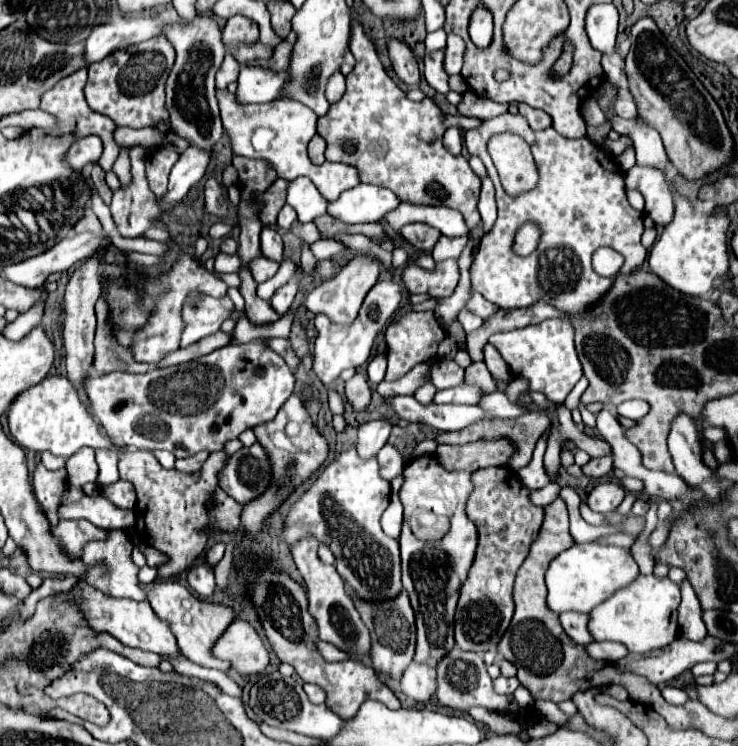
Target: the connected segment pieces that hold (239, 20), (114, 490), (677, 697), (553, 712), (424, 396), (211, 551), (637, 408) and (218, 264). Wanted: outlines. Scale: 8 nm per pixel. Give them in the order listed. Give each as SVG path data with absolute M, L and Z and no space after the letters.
M243 15L231 17L223 27L223 43L227 45L243 45L253 43L257 39L259 39L259 27Z
M117 481L105 486L101 489L100 494L115 503L117 507L123 507L123 509L133 509L135 507L135 489L127 481Z
M663 687L663 697L665 701L673 703L673 705L683 705L683 689L677 689L677 687Z
M538 700L535 702L535 710L538 715L548 721L562 725L567 722L569 717L565 715L557 704L552 701Z
M428 381L425 383L425 385L421 386L416 392L415 392L415 399L419 401L423 405L428 405L432 402L433 397L435 393L437 392L436 387L432 384L431 381Z
M215 543L215 545L211 545L211 547L205 551L205 561L207 561L209 565L217 565L217 563L221 561L223 553L225 553L225 545L223 545L223 543Z
M629 399L629 401L623 401L621 405L617 405L617 411L621 417L641 419L649 413L649 403L643 399Z
M215 255L215 271L223 271L223 273L239 273L241 269L241 261L237 255Z

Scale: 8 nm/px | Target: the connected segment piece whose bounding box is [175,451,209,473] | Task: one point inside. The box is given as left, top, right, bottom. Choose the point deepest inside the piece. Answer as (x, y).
(190, 464)

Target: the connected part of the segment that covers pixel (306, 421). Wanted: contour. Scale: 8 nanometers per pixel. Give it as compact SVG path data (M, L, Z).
M291 395L285 401L285 405L279 409L279 413L273 421L257 425L257 427L253 427L253 431L271 461L271 485L261 497L255 497L253 501L249 501L249 505L243 505L241 525L249 533L259 535L263 531L265 519L269 519L279 509L279 505L283 505L285 499L325 463L325 459L329 455L329 445L327 445L327 439L317 431L315 423L311 421L307 409L303 407L301 399L297 395Z

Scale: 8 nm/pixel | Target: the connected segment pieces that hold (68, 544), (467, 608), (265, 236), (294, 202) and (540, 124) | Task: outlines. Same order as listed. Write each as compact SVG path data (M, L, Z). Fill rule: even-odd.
M61 519L59 525L53 529L53 535L61 541L61 545L69 555L81 557L83 545L95 539L105 539L107 531L95 527L85 519Z
M483 467L473 471L473 493L465 505L467 517L477 525L479 545L469 577L459 593L455 611L455 643L463 651L485 653L497 647L513 617L513 581L531 543L537 539L543 509L529 501L529 489L513 469Z
M263 227L261 231L261 253L277 263L283 259L283 239L271 227Z
M297 177L295 181L291 181L287 189L287 203L297 211L301 223L313 221L315 217L323 215L327 209L325 197L307 177Z
M519 103L517 107L519 107L519 111L521 111L525 117L529 117L529 125L531 125L535 131L541 131L541 129L551 127L551 117L549 117L545 111L533 109L533 107L525 105L525 103Z

